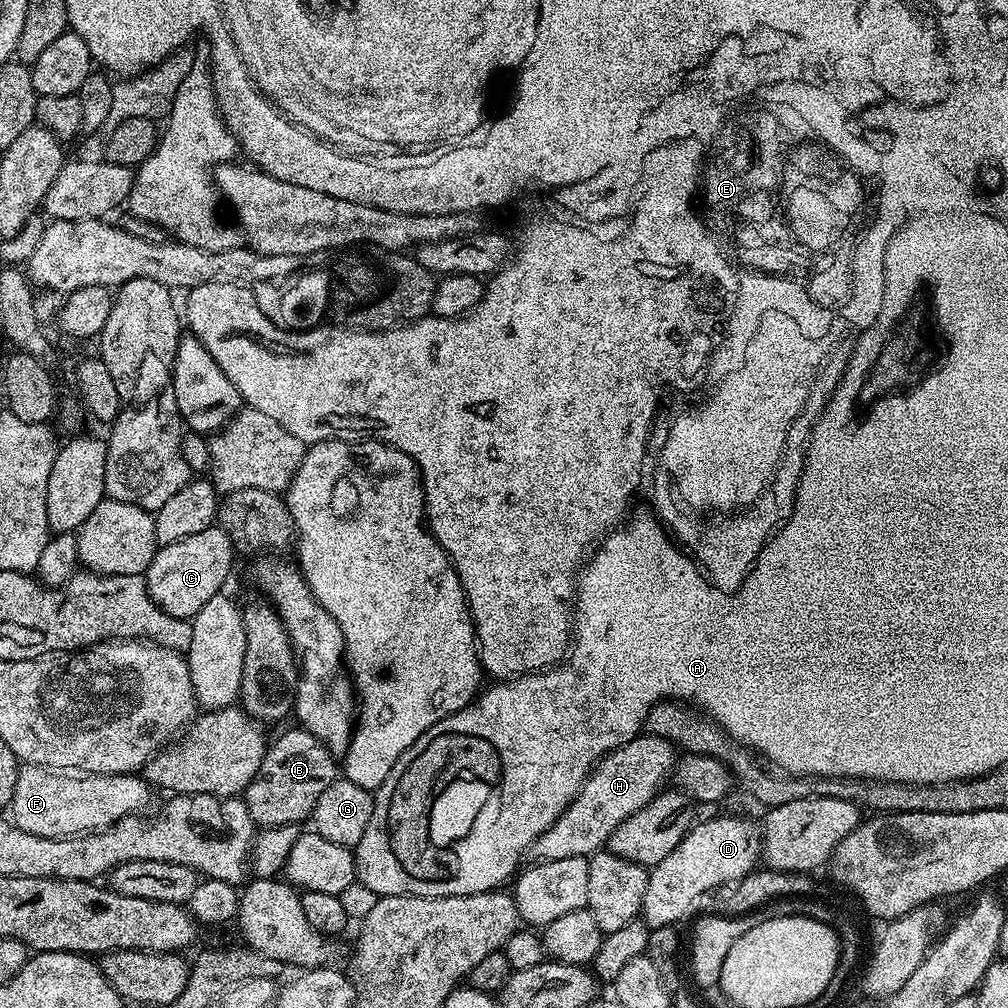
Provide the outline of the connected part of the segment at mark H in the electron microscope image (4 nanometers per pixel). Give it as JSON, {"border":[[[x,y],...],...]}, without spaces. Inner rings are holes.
{"border":[[[641,734],[622,747],[609,752],[580,788],[568,808],[534,841],[530,849],[537,861],[558,858],[585,858],[601,851],[607,845],[610,834],[630,814],[638,814],[642,806],[656,797],[665,787],[668,775],[673,775],[678,764],[678,752],[665,736]]]}

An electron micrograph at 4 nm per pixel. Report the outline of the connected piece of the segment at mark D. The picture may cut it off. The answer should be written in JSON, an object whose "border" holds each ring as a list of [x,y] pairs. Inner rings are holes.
{"border":[[[716,816],[713,820],[693,823],[688,833],[654,865],[646,882],[646,898],[642,902],[642,919],[649,929],[661,928],[667,924],[679,925],[679,920],[690,913],[690,901],[697,894],[717,888],[731,880],[745,876],[757,867],[762,852],[762,836],[748,820],[740,816]]]}

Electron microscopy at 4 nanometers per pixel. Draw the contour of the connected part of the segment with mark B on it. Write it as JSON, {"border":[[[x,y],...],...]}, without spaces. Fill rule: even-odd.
{"border":[[[293,726],[289,732],[282,733],[277,740],[273,739],[269,743],[268,752],[262,758],[262,766],[250,782],[250,786],[244,789],[242,799],[250,810],[253,824],[260,828],[281,828],[283,824],[300,824],[311,817],[322,790],[326,790],[326,786],[330,786],[337,776],[337,757],[329,752],[328,747],[314,734],[304,731],[299,726]]]}

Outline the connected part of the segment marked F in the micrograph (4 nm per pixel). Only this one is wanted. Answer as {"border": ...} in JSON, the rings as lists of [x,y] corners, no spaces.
{"border":[[[37,764],[21,767],[14,786],[10,819],[17,828],[42,838],[83,836],[111,828],[126,816],[140,814],[148,804],[150,785],[143,775],[93,776],[91,774],[61,774],[40,768]]]}

